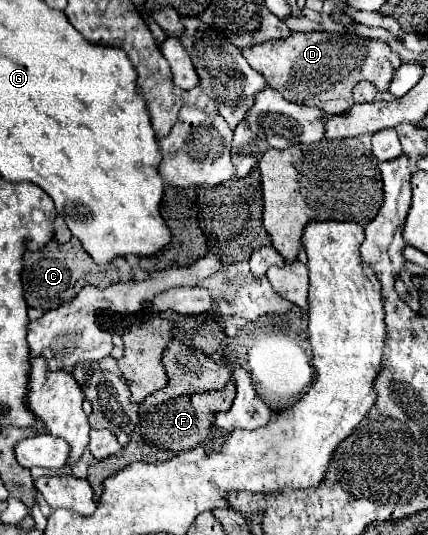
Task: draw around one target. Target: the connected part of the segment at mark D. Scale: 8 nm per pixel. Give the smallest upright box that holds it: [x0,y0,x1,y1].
[242,32,404,114]

